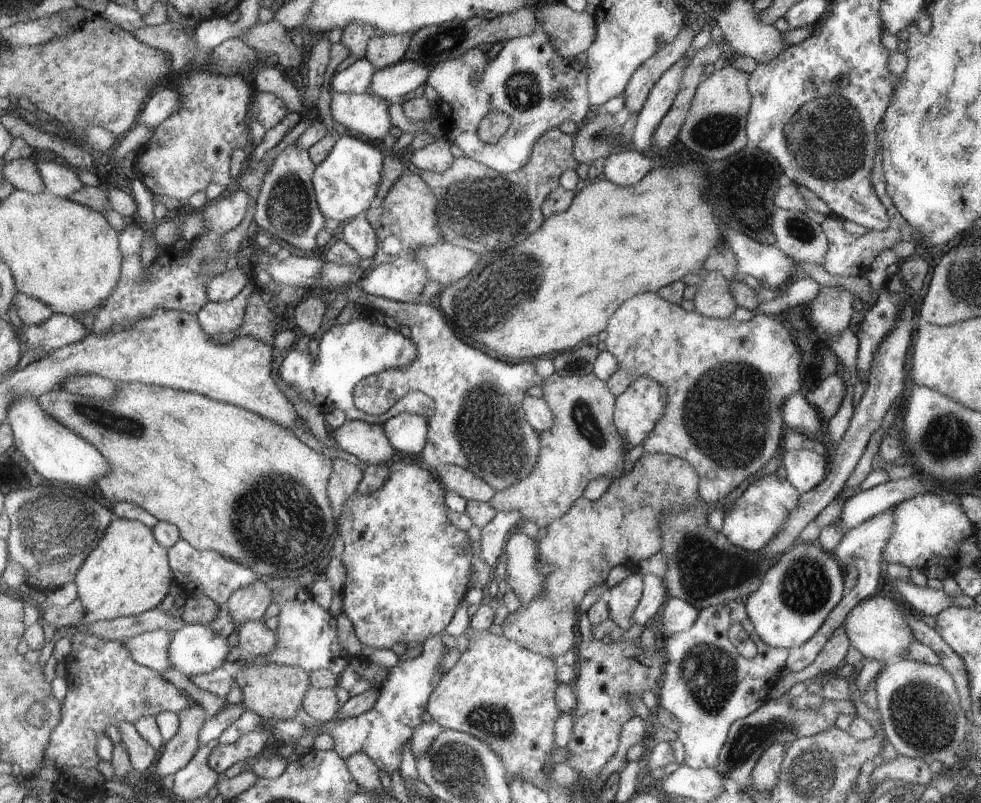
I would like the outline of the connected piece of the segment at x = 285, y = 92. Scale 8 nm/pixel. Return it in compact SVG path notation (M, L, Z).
M267 64L254 76L254 87L256 92L272 93L282 98L285 102L285 108L288 107L290 113L305 112L305 106L298 90L290 83L286 82L282 74L275 65Z

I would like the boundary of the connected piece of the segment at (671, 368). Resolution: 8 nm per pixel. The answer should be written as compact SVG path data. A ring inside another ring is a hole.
M644 293L634 295L626 303L622 303L615 314L611 316L610 322L605 328L608 337L604 341L606 350L613 354L617 360L616 372L608 379L607 384L616 398L620 396L627 388L635 382L638 377L645 376L661 384L667 390L667 406L662 418L655 424L654 430L643 442L644 454L672 455L687 460L696 469L699 475L699 498L705 503L718 503L719 500L728 496L732 490L742 484L748 476L756 475L758 470L768 464L768 460L778 452L778 444L782 438L782 417L783 404L791 398L795 392L800 392L800 356L798 348L790 336L790 332L778 322L777 317L765 315L760 312L754 315L752 320L742 322L736 319L715 319L705 317L703 314L694 311L688 312L680 305L672 304L664 300L656 293Z

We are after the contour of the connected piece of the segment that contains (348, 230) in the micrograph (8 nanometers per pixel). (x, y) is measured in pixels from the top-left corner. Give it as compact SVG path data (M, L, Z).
M363 213L340 227L339 235L362 259L373 258L378 248L377 234Z

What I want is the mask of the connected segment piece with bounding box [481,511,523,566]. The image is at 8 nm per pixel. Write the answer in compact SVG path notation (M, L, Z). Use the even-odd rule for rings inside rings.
M518 511L498 513L483 529L481 529L481 557L494 566L504 550L504 544L512 536L514 526L522 520L523 513Z

